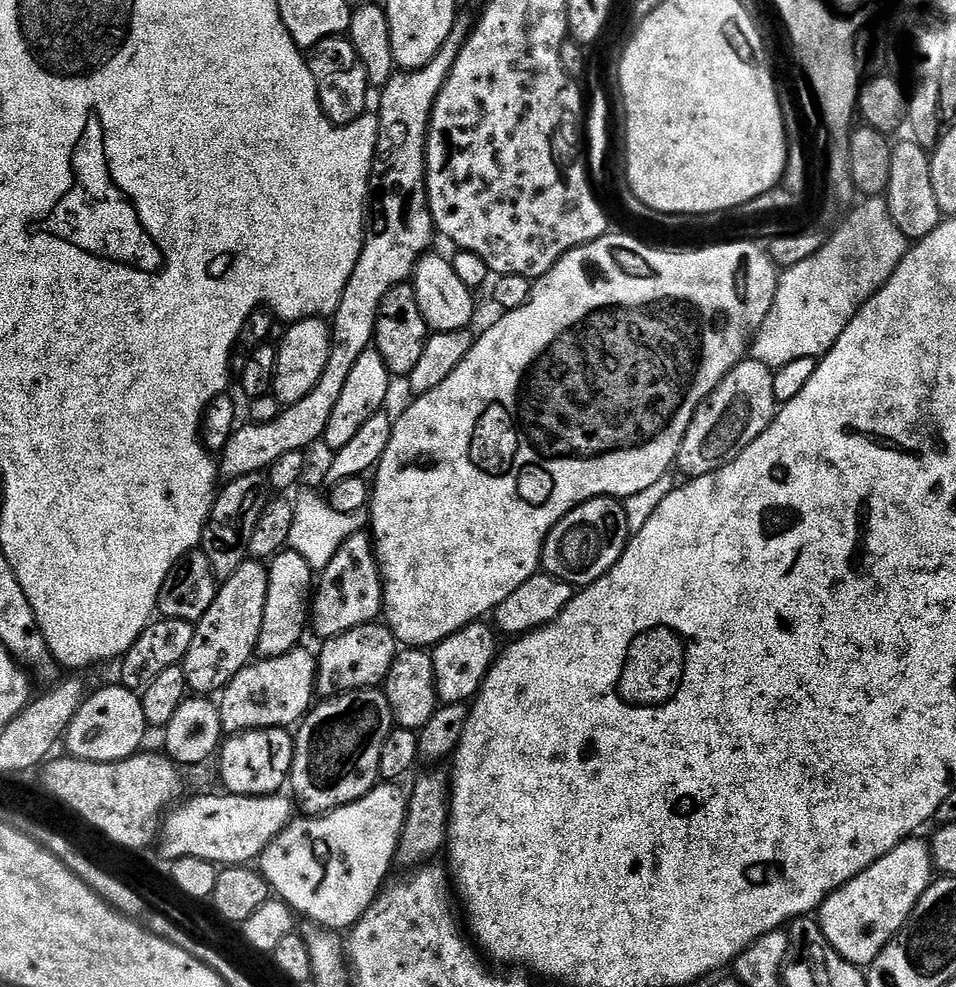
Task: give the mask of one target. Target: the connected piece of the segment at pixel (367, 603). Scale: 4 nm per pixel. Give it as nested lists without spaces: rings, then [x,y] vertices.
[[[361,530],[350,534],[342,546],[338,546],[334,558],[319,573],[318,583],[311,593],[310,603],[310,628],[321,636],[321,641],[328,641],[334,636],[344,635],[348,631],[371,624],[381,615],[384,606],[384,581],[380,578],[380,565],[376,562],[376,553],[371,535]]]

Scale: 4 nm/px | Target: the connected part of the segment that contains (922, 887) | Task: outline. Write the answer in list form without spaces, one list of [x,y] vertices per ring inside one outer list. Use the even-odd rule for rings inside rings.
[[[909,838],[903,840],[897,848],[890,850],[878,862],[874,862],[862,874],[858,874],[848,884],[844,884],[836,892],[831,892],[818,909],[818,923],[825,940],[842,958],[857,966],[873,964],[878,954],[896,937],[897,932],[905,927],[904,923],[912,916],[916,903],[925,899],[930,885],[934,883],[934,865],[932,852],[927,839]]]

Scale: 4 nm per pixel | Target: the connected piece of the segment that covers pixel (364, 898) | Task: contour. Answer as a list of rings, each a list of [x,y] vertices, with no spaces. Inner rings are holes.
[[[380,782],[354,802],[338,806],[321,816],[293,819],[291,824],[272,839],[270,846],[266,846],[267,852],[272,852],[272,860],[262,854],[258,861],[258,871],[266,878],[269,889],[279,899],[285,900],[297,917],[305,916],[313,920],[313,925],[324,930],[348,930],[380,895],[389,879],[388,871],[396,860],[408,809],[405,789],[396,787],[400,786],[392,782]]]

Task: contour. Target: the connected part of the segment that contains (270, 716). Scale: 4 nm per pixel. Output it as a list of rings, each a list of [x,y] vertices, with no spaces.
[[[304,646],[278,657],[251,661],[221,691],[221,700],[218,700],[221,729],[228,734],[255,728],[291,729],[291,724],[297,725],[313,705],[316,672],[317,657]]]

